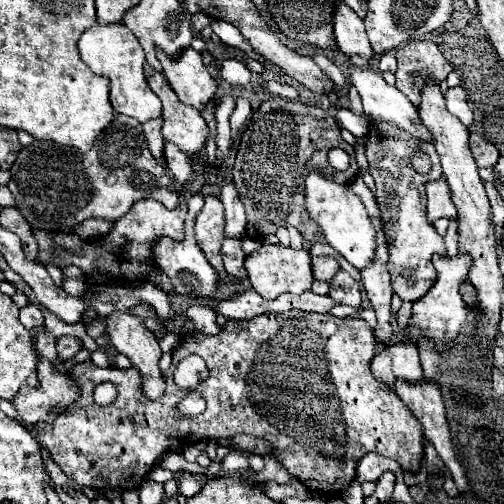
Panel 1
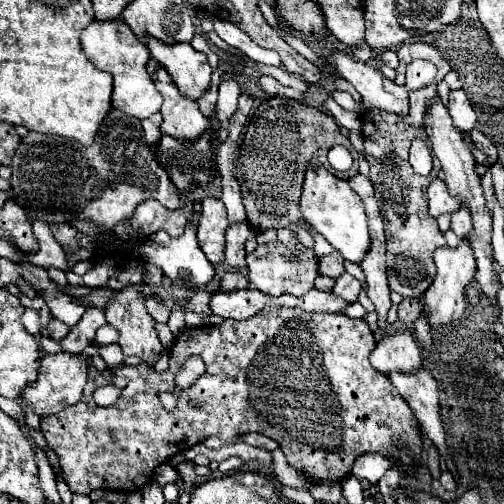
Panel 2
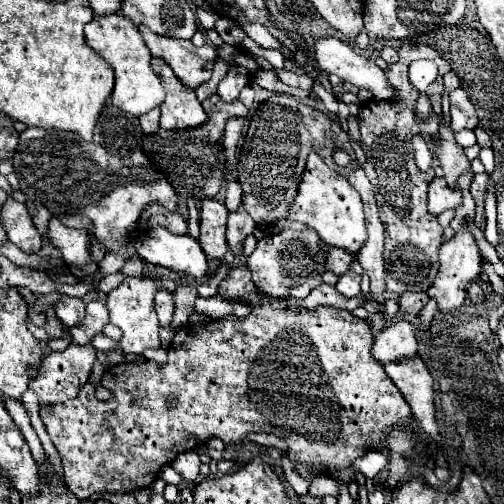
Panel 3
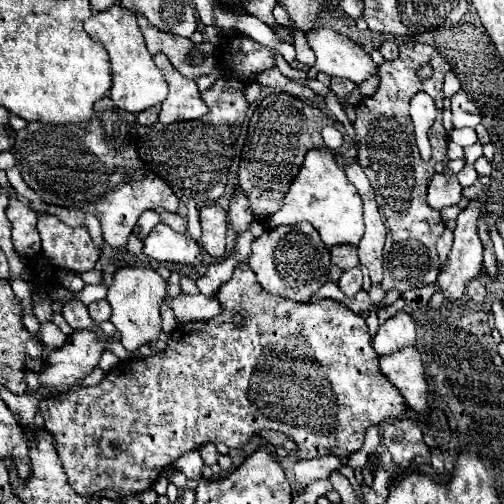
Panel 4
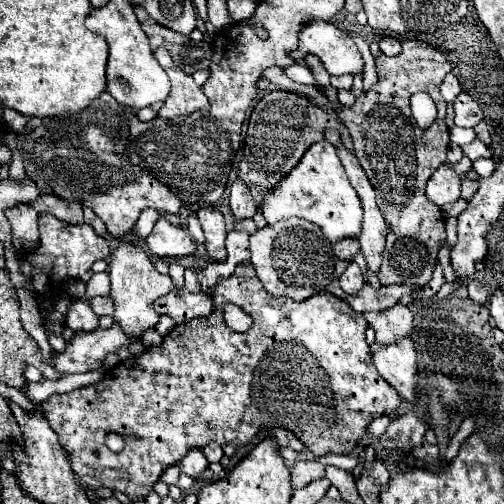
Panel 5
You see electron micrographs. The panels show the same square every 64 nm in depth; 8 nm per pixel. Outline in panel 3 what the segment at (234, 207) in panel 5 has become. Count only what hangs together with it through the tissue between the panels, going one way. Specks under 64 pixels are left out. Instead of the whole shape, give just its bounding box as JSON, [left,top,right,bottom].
[226,206,256,254]

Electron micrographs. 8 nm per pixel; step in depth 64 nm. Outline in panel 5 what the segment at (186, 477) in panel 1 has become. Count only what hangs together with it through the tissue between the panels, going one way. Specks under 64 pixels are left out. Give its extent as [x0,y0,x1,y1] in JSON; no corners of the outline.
[178,448,208,478]

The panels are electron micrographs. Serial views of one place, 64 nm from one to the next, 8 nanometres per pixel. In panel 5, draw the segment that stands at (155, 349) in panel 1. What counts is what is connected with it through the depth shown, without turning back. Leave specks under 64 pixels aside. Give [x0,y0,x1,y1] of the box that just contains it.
[108,240,174,336]

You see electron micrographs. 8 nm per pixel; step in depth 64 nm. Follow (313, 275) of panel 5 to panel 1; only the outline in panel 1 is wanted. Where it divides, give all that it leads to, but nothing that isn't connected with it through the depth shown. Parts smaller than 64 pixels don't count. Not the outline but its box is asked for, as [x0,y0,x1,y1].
[246,244,312,300]

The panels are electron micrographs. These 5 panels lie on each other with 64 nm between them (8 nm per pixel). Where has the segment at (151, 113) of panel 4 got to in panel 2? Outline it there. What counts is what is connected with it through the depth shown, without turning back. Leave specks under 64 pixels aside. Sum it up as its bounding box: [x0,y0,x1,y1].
[142,112,162,146]

